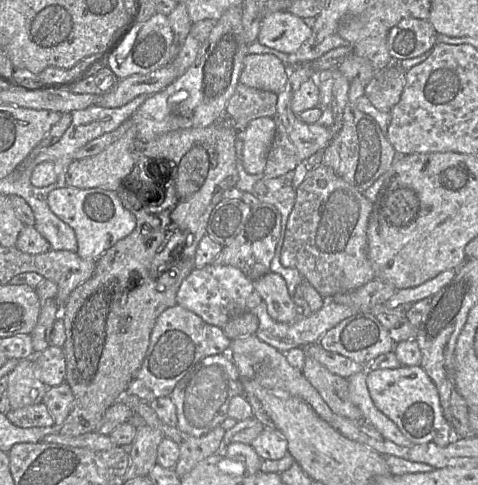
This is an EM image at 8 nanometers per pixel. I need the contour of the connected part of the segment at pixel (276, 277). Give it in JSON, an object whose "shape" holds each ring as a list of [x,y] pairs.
{"shape":[[[270,271],[254,282],[254,289],[266,302],[268,313],[275,321],[292,323],[300,316],[300,310],[280,274]]]}

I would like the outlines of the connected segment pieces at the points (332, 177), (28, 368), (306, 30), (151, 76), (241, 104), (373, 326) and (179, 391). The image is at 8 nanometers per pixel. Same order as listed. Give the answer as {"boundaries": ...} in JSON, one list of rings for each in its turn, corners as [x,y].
{"boundaries":[[[[320,164],[296,191],[282,247],[283,266],[297,269],[323,298],[356,290],[375,278],[368,256],[367,229],[373,203],[363,193]]],[[[32,358],[19,360],[8,374],[6,395],[11,409],[41,403],[48,387],[40,380]]],[[[277,11],[262,20],[256,41],[289,55],[296,52],[311,34],[312,29],[302,18],[288,11]]],[[[172,62],[147,74],[135,74],[118,83],[107,93],[98,95],[95,105],[104,108],[120,108],[140,95],[153,95],[164,90],[177,79]]],[[[240,82],[228,100],[225,116],[237,132],[244,132],[249,122],[260,117],[275,117],[277,94],[248,87]]],[[[371,312],[348,317],[320,339],[327,351],[339,353],[368,367],[379,355],[394,350],[389,330]]],[[[227,353],[202,359],[176,384],[169,395],[177,410],[177,428],[194,437],[207,434],[228,418],[231,399],[243,394],[238,369]]]]}

